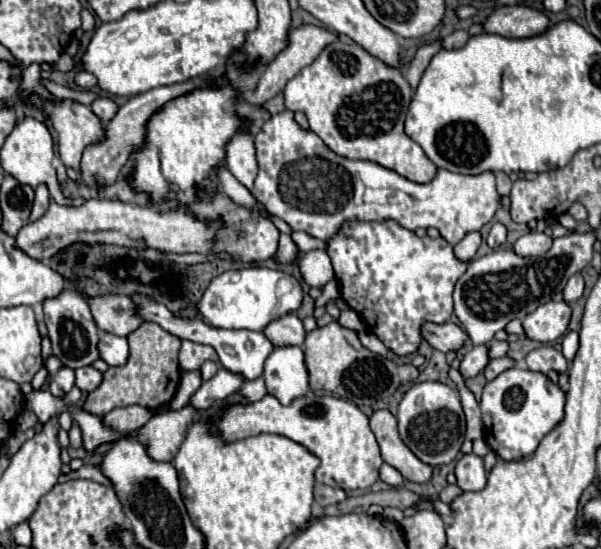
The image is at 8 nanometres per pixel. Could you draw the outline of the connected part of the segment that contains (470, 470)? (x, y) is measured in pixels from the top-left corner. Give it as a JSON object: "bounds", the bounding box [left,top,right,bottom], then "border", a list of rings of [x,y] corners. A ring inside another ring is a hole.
{"bounds":[455,453,487,491],"border":[[[469,453],[463,455],[455,465],[455,477],[461,491],[481,491],[487,483],[487,473],[483,469],[483,459]]]}

